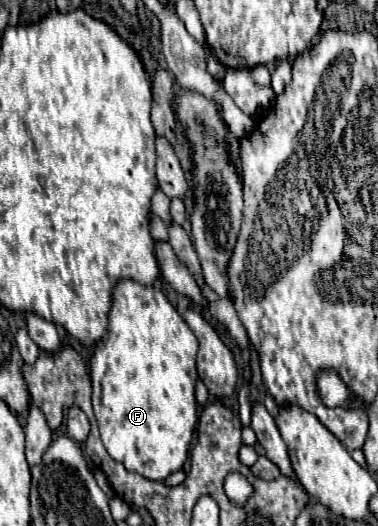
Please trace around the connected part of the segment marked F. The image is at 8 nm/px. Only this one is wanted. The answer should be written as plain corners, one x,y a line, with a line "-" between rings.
135,280
117,282
113,290
113,306
109,312
107,340
103,348
95,350
89,370
93,384
93,412
99,424
101,440
109,456
113,460
121,460
129,472
161,482
183,468
193,430
197,426
195,354
197,340
193,338
193,332
161,290
143,286

